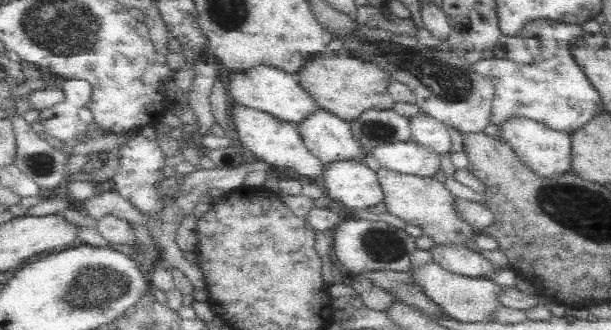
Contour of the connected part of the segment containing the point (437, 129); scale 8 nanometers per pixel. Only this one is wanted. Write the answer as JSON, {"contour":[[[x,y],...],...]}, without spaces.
{"contour":[[[419,111],[408,119],[411,124],[411,139],[422,146],[442,154],[451,149],[449,126]]]}

